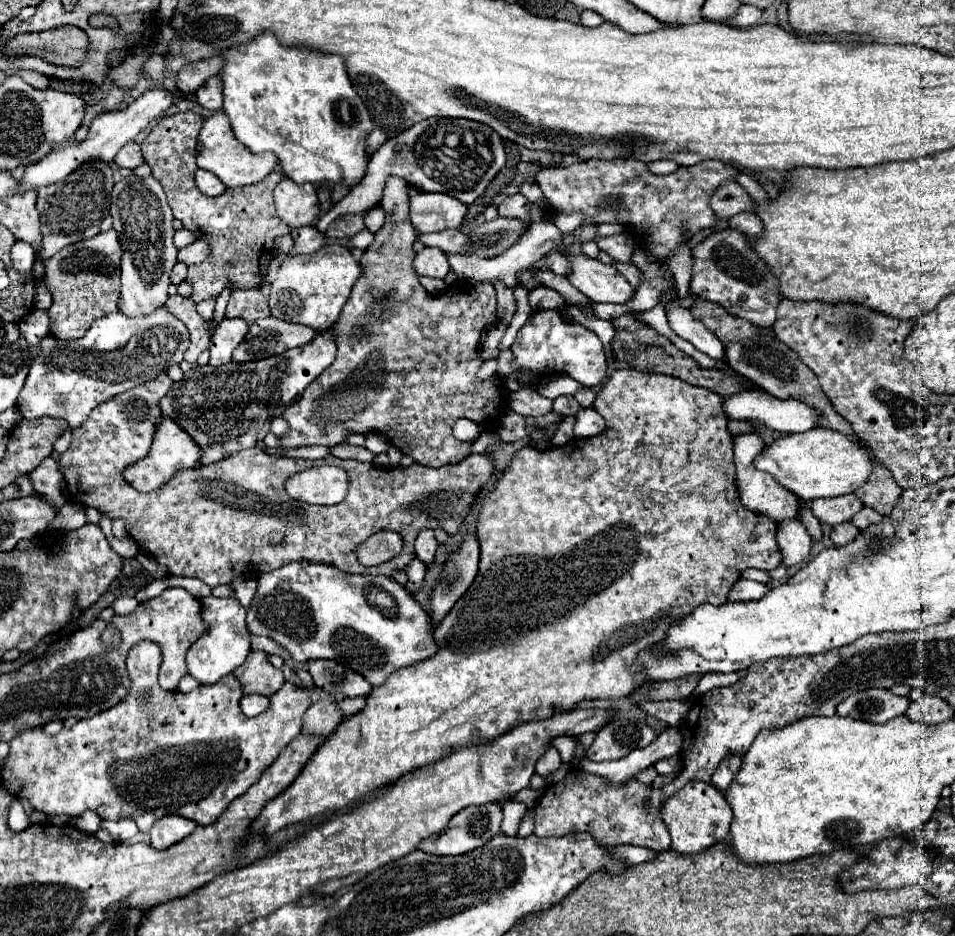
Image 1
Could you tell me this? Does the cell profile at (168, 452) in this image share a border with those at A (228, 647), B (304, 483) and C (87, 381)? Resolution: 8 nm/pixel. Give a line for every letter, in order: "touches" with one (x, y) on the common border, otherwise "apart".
A: apart
B: apart
C: apart

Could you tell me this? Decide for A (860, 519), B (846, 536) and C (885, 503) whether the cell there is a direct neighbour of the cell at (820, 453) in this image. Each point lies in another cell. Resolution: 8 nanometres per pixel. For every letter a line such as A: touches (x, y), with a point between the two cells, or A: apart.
A: apart
B: apart
C: touches (868, 477)

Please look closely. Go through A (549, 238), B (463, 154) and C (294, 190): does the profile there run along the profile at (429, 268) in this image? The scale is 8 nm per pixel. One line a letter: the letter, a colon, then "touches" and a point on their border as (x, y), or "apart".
A: touches (448, 261)
B: apart
C: apart

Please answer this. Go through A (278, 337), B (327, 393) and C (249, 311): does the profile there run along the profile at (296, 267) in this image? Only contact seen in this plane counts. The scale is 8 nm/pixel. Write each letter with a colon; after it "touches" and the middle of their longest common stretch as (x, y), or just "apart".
A: touches (295, 323)
B: touches (349, 295)
C: touches (268, 306)

